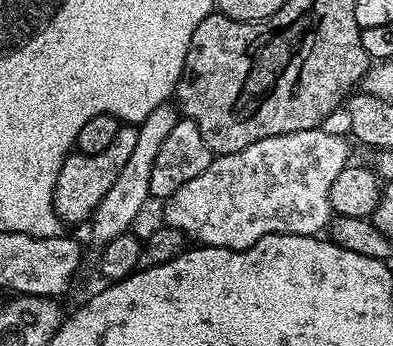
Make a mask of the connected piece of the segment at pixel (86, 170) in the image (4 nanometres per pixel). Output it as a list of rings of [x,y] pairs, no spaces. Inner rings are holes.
[[[126,123],[121,126],[112,139],[111,145],[104,151],[96,155],[87,153],[71,152],[68,163],[60,167],[60,175],[56,179],[54,188],[54,210],[56,215],[67,226],[78,225],[89,222],[90,216],[96,211],[100,199],[108,195],[108,187],[116,183],[116,175],[124,171],[124,163],[128,163],[128,158],[132,155],[132,150],[136,147],[137,128],[133,124]]]

